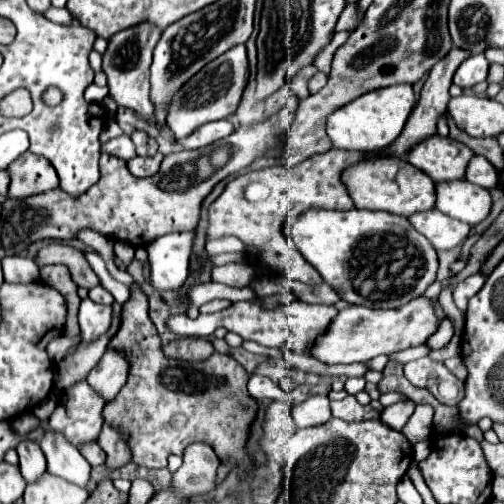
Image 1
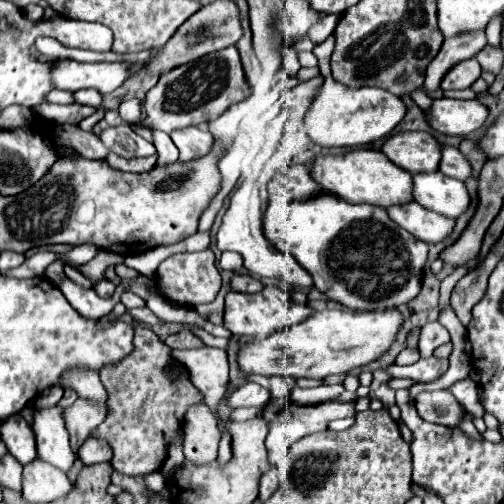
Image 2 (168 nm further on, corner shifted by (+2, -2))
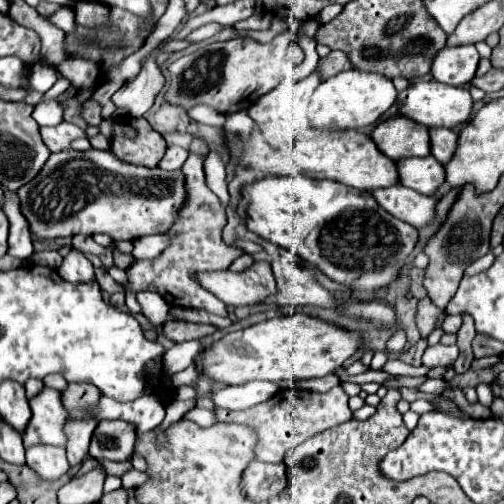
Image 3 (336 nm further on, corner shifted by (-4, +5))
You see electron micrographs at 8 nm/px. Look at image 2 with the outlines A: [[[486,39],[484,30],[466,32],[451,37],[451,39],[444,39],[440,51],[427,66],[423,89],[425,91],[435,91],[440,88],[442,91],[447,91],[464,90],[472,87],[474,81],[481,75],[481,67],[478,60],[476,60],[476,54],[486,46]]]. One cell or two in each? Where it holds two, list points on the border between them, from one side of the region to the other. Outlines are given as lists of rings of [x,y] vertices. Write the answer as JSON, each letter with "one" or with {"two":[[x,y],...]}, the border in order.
{"A":{"two":[[475,57],[470,57],[456,63],[441,78],[440,87]]}}

